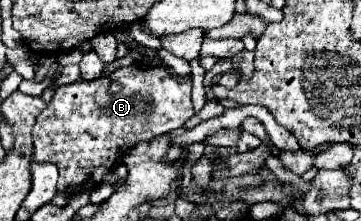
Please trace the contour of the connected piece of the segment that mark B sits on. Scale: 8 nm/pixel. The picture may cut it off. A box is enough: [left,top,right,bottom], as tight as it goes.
[32,66,194,194]

